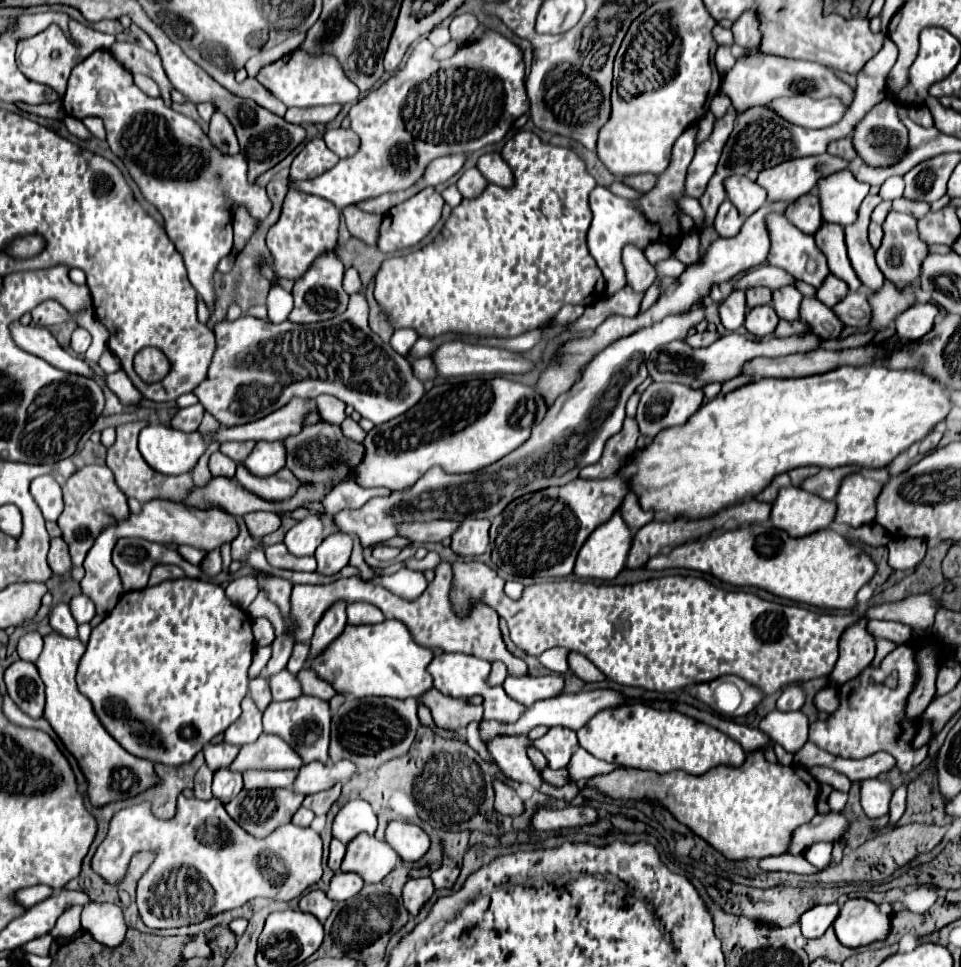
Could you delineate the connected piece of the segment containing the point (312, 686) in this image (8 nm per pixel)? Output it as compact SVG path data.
M303 668L299 674L297 674L299 682L303 684L303 694L309 694L309 696L317 696L321 700L331 700L333 696L337 696L339 692L335 688L331 688L329 682L323 682L323 678L319 674L315 674L315 670L309 670L309 668Z

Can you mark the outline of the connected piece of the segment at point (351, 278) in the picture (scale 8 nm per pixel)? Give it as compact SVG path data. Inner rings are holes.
M349 268L349 270L345 272L345 282L343 282L343 288L345 288L345 292L347 292L347 294L355 294L355 292L361 292L361 290L363 290L357 270Z

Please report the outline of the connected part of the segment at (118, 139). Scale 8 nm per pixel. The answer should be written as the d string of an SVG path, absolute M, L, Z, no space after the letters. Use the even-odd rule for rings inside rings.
M97 50L89 58L85 58L69 76L66 92L62 98L62 105L68 116L75 116L79 120L87 116L99 116L105 122L107 130L107 142L113 154L117 154L123 164L127 166L131 178L141 188L143 196L161 212L165 220L165 230L169 238L173 240L175 248L185 260L189 280L193 288L197 290L199 298L213 310L215 308L215 286L213 286L213 274L223 256L227 256L233 248L233 226L231 226L231 206L233 204L245 204L253 218L265 220L271 212L271 200L261 186L253 186L247 182L247 162L241 154L223 154L215 144L211 144L211 138L203 132L199 122L193 118L175 112L169 108L163 98L149 98L143 94L135 82L133 76L121 68L113 58L109 50Z

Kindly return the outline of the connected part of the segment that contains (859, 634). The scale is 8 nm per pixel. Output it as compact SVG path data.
M859 614L859 620L847 628L839 640L839 660L831 672L835 684L847 684L857 678L863 668L871 666L875 658L875 638L867 632L867 618Z

